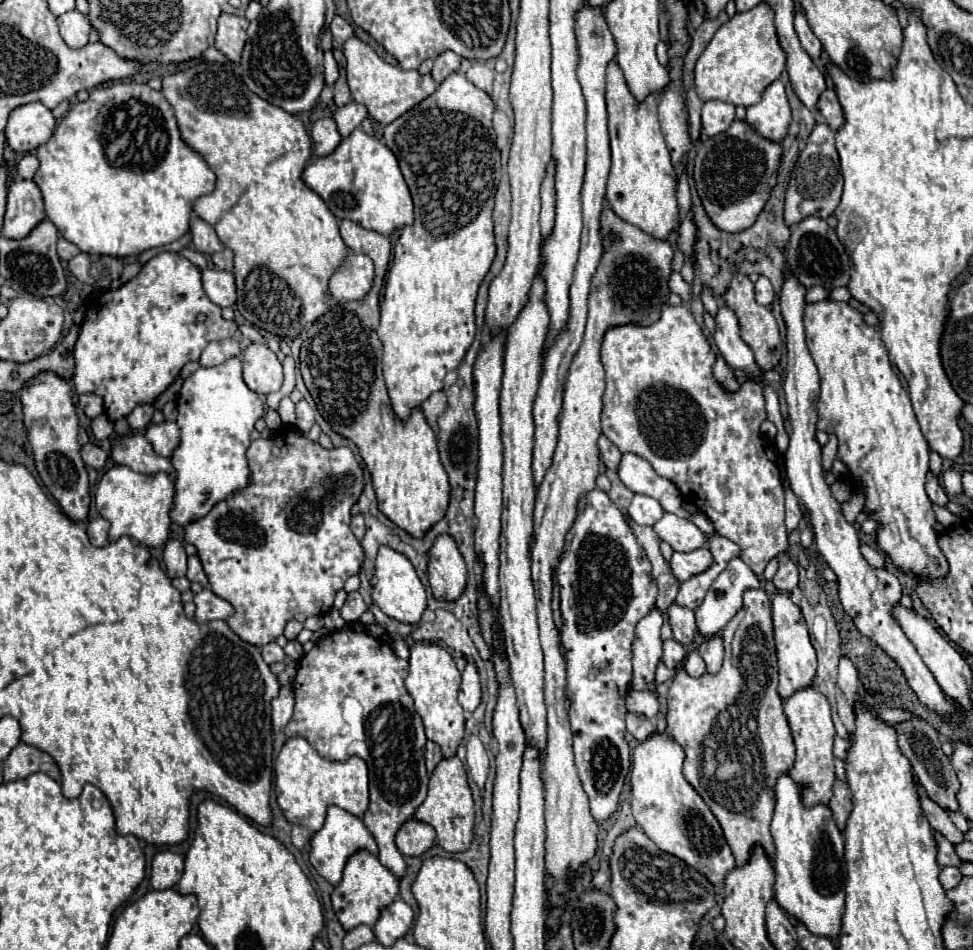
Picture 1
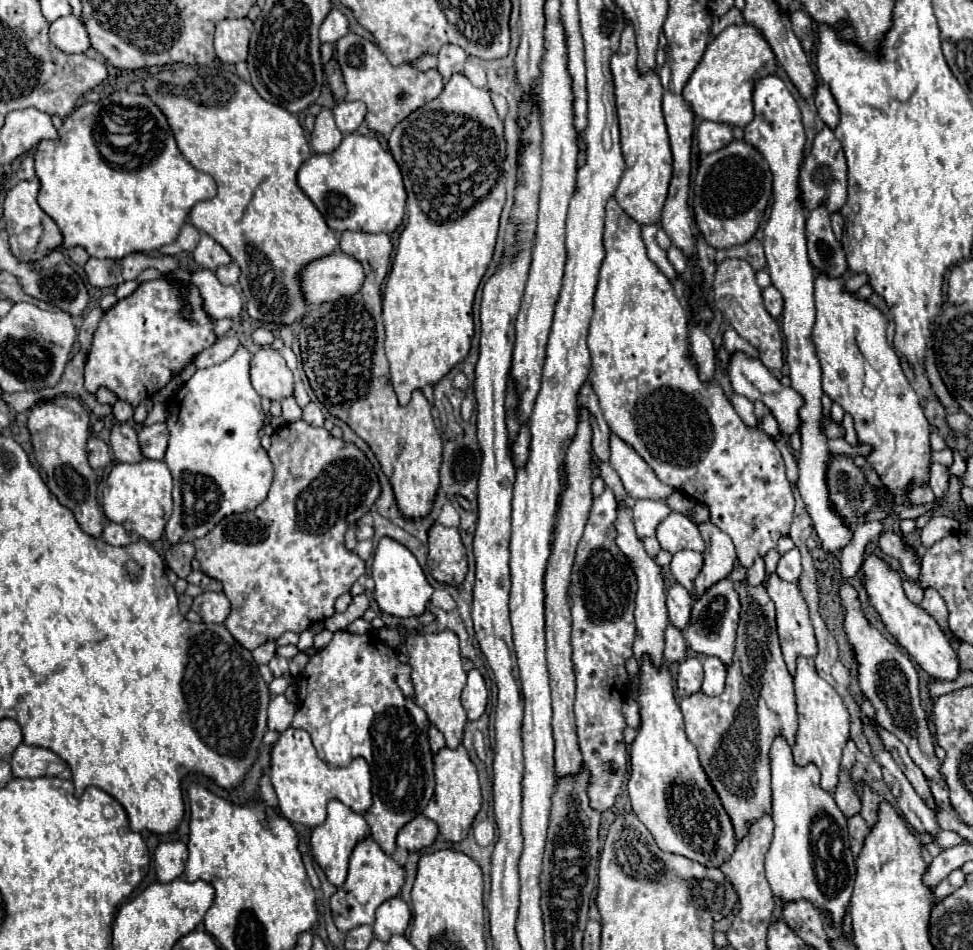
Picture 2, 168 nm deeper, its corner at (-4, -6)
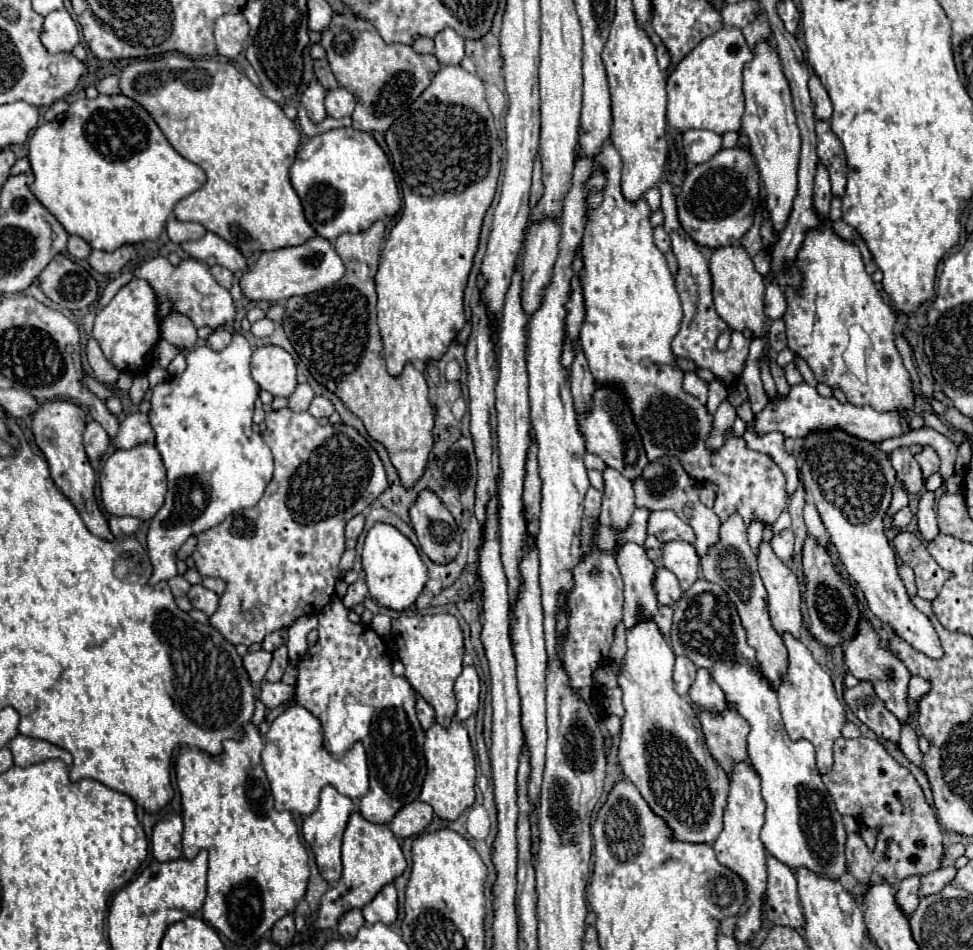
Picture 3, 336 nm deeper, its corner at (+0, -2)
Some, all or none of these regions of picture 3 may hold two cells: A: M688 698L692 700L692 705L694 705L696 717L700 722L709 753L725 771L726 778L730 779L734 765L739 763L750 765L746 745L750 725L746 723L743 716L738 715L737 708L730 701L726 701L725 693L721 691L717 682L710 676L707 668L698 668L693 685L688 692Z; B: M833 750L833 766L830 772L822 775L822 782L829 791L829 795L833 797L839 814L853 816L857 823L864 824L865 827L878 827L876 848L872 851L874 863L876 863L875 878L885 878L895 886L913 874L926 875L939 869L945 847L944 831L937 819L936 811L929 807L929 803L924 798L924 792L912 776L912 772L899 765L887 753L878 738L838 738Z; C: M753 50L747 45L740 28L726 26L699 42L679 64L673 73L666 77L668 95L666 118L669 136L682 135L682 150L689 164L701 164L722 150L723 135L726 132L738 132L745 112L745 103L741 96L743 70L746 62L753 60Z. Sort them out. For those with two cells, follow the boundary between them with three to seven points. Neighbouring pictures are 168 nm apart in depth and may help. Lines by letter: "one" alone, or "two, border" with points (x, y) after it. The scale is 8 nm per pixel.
A: two, border (725, 700), (724, 707), (720, 710), (709, 710), (702, 706), (694, 705)
B: one
C: two, border (681, 134), (689, 128), (703, 128), (716, 131), (722, 135)

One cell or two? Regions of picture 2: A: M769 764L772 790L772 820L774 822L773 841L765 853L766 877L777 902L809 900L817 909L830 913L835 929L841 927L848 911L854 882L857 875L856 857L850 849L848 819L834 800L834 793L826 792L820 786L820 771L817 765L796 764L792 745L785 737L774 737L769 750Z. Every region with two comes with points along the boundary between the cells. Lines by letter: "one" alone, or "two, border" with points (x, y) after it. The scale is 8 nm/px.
A: one

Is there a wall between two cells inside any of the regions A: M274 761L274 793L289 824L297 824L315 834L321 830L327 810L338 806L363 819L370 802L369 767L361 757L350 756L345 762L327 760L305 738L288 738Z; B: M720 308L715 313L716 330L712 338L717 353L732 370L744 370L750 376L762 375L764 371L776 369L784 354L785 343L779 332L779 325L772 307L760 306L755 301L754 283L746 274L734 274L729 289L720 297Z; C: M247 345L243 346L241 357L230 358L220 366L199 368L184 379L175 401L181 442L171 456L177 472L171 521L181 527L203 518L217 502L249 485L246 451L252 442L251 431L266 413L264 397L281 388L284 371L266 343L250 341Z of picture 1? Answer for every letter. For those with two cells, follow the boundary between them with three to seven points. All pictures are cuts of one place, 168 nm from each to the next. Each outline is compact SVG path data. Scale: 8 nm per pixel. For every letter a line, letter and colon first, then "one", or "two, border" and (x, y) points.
A: one
B: two, border (721, 302), (726, 303), (736, 315), (740, 337), (752, 352), (757, 365), (763, 371)
C: two, border (241, 357), (242, 380), (263, 397)

